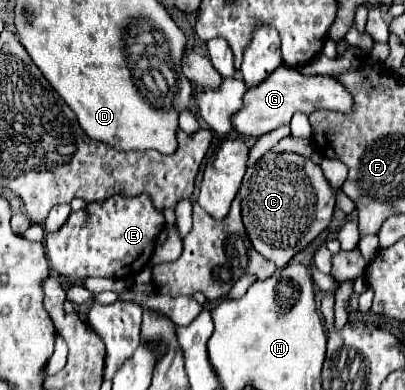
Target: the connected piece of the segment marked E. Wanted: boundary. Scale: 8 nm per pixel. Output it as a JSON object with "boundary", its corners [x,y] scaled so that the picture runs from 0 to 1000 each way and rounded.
{"boundary":[[[363,495],[338,505],[279,500],[249,521],[215,526],[215,541],[180,541],[151,592],[116,597],[116,664],[131,695],[200,726],[210,710],[328,715],[368,674],[402,577],[402,546],[378,531]]]}

